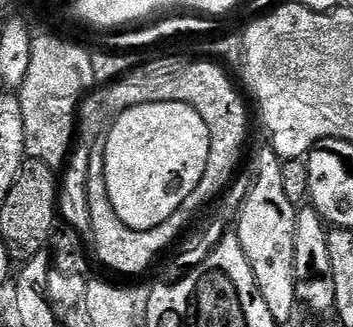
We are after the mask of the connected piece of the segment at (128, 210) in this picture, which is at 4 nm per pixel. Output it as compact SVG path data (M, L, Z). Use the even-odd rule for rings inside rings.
M141 103L135 107L130 107L109 124L106 135L107 151L104 153L106 191L108 197L111 198L112 207L116 211L116 215L120 217L120 221L124 225L130 226L134 230L156 229L158 225L164 224L164 221L168 221L169 218L173 217L184 201L188 199L188 195L201 184L201 178L204 177L205 165L208 164L210 153L210 130L204 121L204 117L200 117L200 113L196 113L196 109L192 109L187 103Z

